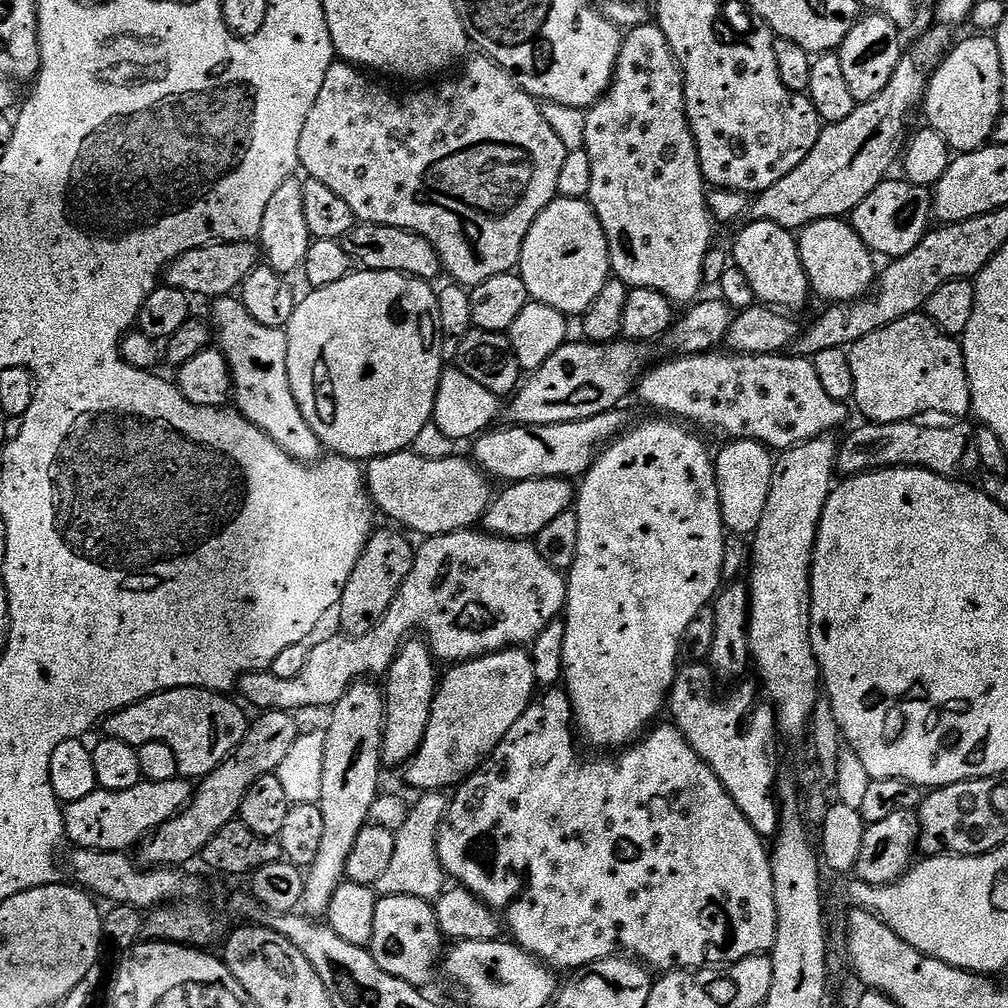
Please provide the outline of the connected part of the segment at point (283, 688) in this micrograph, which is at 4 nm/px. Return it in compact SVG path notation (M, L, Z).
M465 530L462 532L451 532L445 536L429 536L423 541L424 545L416 548L416 557L414 558L414 566L410 570L410 574L406 578L406 582L402 582L402 586L398 590L398 594L394 598L394 602L380 622L370 629L364 636L349 636L347 634L339 634L340 636L328 636L325 640L314 643L308 649L308 661L302 670L302 674L298 674L298 678L278 678L271 670L266 672L251 672L246 674L238 685L239 699L245 705L253 704L254 707L260 708L261 713L266 712L290 712L300 714L303 708L325 708L331 709L335 704L348 693L348 689L353 684L363 681L365 678L376 678L372 676L383 677L387 673L388 667L396 661L396 655L400 652L400 645L409 639L413 634L420 633L432 650L432 655L437 661L444 662L463 662L466 660L476 660L479 656L489 656L491 652L502 652L505 648L515 648L517 646L531 645L538 634L542 634L542 630L546 630L546 626L550 626L552 620L557 619L565 611L568 602L568 581L565 573L554 570L552 566L546 566L542 554L538 554L535 543L527 540L503 540L500 536L493 536L483 530Z

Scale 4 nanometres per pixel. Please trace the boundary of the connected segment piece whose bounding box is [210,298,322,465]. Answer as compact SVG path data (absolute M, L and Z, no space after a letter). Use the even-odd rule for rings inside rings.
M220 298L215 301L212 308L211 327L214 329L218 347L224 353L228 369L232 371L232 386L234 389L234 408L249 422L265 432L271 440L290 458L299 460L300 463L311 465L319 461L322 456L320 440L310 430L310 422L302 418L302 410L298 410L298 402L294 402L294 390L290 390L290 374L286 370L286 354L288 353L288 334L283 328L262 326L250 318L243 304L236 298Z

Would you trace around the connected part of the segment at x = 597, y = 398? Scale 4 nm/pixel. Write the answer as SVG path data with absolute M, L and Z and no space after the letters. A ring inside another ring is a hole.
M565 342L564 345L554 354L550 354L550 358L546 358L546 362L542 367L537 368L519 385L518 391L511 397L510 403L507 405L506 416L509 416L511 423L516 426L527 426L530 424L565 424L566 422L578 422L586 418L594 418L603 412L611 412L621 407L620 403L628 396L628 391L637 387L638 381L642 373L649 367L648 348L649 345L644 342L613 342L610 344L593 344L591 342L579 342L580 344L572 344L573 342Z

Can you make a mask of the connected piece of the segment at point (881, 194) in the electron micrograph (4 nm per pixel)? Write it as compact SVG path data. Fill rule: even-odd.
M903 178L892 179L883 180L873 192L866 198L862 198L860 205L850 214L852 229L856 231L858 238L862 238L862 242L867 246L869 252L877 257L895 258L910 254L910 250L914 250L914 246L918 246L922 242L922 238L928 235L930 231L928 223L933 223L934 220L932 215L933 193L929 189L915 188Z

